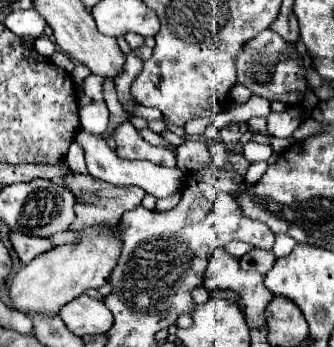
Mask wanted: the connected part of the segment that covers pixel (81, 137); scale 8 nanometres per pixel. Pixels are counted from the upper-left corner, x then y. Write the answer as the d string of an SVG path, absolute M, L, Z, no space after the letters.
M82 127L78 129L74 141L84 149L84 155L86 155L86 165L88 165L88 173L96 179L102 179L106 183L112 183L112 185L138 185L142 187L146 193L152 193L156 197L168 197L172 193L176 193L180 187L182 187L182 177L184 173L176 167L168 169L168 167L160 167L160 165L154 165L154 163L148 163L148 161L122 161L104 141L104 137L100 135L94 135L94 133L88 133L84 131Z

